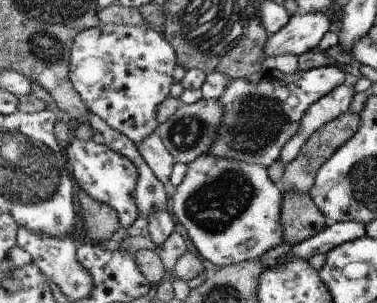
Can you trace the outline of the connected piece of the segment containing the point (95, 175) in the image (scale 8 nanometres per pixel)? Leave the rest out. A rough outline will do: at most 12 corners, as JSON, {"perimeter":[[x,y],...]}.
{"perimeter":[[75,136],[63,146],[76,187],[139,217],[140,169],[126,155]]}

